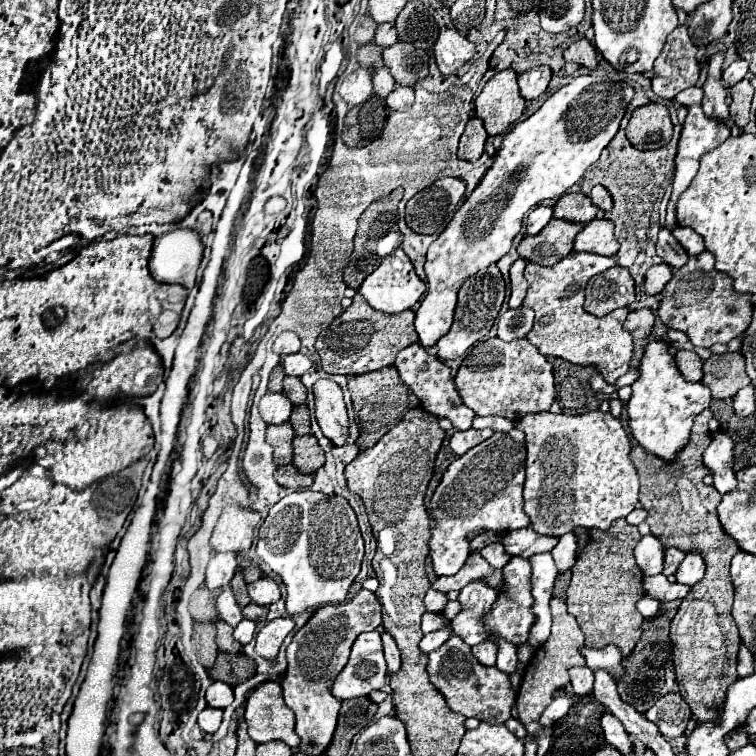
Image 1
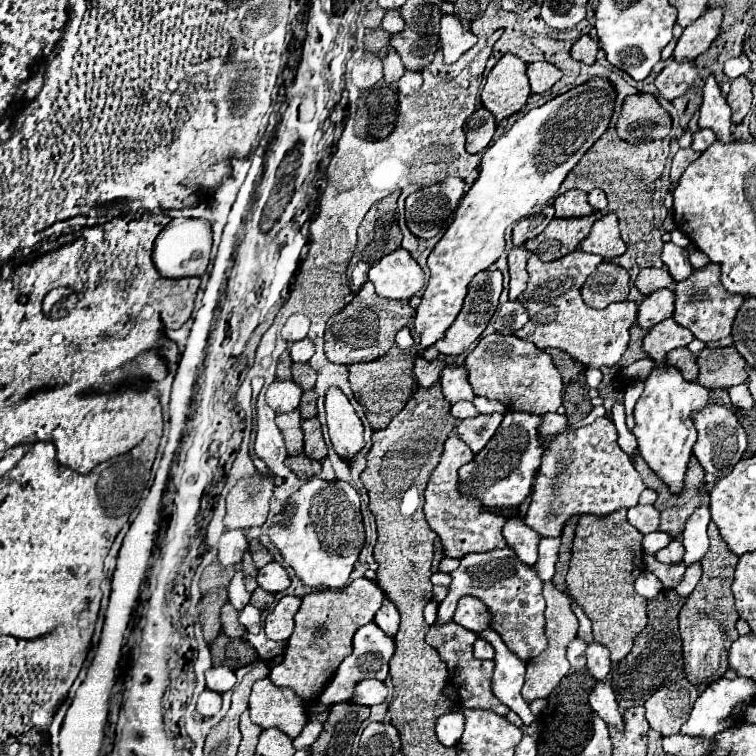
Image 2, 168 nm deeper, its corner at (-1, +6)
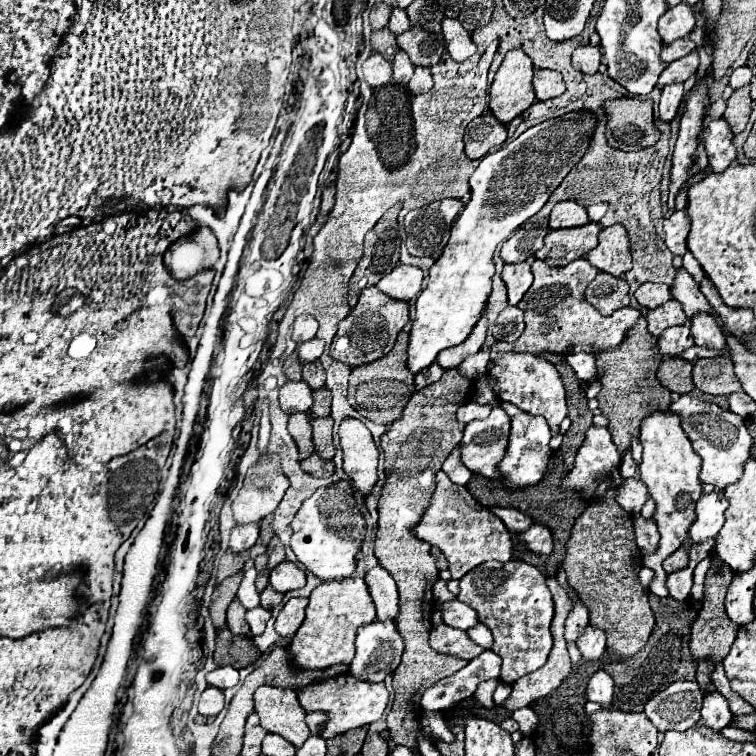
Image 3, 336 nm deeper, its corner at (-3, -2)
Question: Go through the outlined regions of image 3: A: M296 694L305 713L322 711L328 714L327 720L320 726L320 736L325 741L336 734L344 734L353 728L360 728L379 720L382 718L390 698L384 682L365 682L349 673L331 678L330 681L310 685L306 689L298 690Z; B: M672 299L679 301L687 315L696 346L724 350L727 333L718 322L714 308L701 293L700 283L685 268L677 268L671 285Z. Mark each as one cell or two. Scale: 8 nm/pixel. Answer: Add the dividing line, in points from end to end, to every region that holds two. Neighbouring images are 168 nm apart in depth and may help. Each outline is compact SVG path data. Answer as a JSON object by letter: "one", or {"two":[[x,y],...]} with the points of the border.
{"A":"one","B":{"two":[[715,315],[706,311],[697,311],[688,319]]}}

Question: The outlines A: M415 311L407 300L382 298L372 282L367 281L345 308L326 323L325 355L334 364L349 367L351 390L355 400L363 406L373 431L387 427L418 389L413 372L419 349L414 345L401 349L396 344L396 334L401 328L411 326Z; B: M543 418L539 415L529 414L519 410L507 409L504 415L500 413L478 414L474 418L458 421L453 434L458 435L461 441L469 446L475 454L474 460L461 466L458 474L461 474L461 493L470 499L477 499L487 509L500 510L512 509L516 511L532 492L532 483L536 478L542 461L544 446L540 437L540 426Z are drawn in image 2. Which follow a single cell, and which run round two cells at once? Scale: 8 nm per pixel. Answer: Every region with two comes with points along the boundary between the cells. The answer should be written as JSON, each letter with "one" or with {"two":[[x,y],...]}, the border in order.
{"A":{"two":[[395,344],[376,359],[358,361],[347,366]]},"B":{"two":[[504,415],[494,433],[475,454]]}}

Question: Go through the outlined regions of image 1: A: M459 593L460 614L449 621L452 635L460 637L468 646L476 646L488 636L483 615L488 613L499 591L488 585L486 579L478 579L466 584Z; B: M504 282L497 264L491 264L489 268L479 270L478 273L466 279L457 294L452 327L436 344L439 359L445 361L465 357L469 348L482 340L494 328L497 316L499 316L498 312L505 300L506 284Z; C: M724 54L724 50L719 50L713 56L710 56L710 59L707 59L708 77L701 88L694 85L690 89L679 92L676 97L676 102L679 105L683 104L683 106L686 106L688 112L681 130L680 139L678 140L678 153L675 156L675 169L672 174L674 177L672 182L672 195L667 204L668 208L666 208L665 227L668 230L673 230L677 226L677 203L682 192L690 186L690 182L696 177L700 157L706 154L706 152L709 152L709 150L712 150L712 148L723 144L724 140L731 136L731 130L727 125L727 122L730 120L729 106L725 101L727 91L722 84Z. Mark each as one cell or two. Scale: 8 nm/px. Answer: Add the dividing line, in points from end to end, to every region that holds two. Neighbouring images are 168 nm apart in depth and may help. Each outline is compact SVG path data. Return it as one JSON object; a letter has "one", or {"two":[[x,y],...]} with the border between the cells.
{"A":"one","B":"one","C":{"two":[[701,87],[703,92],[701,100],[703,113],[727,121]]}}

